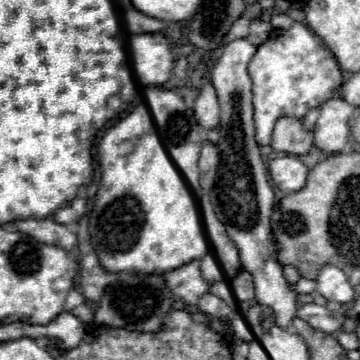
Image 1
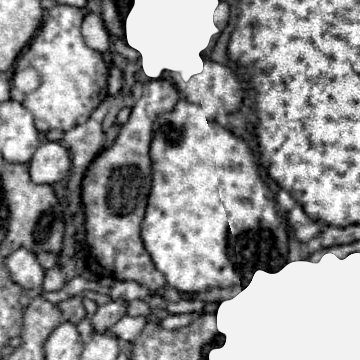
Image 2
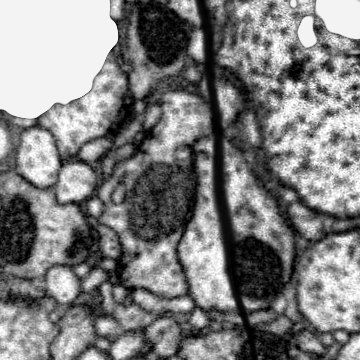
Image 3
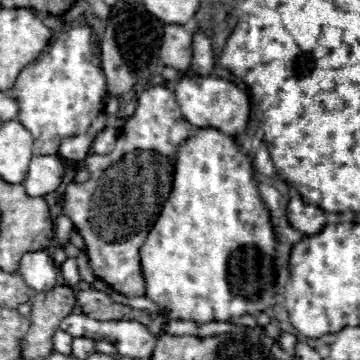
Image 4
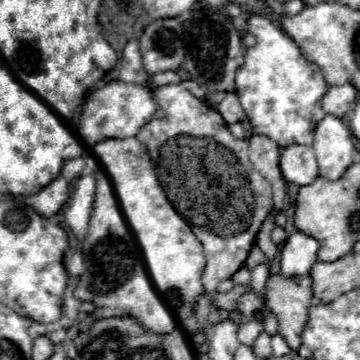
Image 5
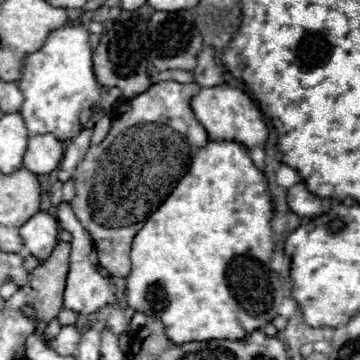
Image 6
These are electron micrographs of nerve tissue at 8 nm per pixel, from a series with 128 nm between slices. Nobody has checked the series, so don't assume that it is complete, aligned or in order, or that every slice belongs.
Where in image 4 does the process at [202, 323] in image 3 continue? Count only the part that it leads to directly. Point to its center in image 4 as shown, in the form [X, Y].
[143, 303]

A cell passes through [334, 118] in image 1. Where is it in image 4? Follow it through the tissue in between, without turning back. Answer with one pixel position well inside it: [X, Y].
[11, 149]

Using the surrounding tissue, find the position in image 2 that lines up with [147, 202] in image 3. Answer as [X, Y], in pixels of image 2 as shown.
[112, 188]

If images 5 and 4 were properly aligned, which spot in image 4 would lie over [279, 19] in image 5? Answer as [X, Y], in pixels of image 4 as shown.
[60, 30]

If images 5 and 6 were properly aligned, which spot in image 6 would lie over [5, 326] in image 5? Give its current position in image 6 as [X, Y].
[349, 333]

